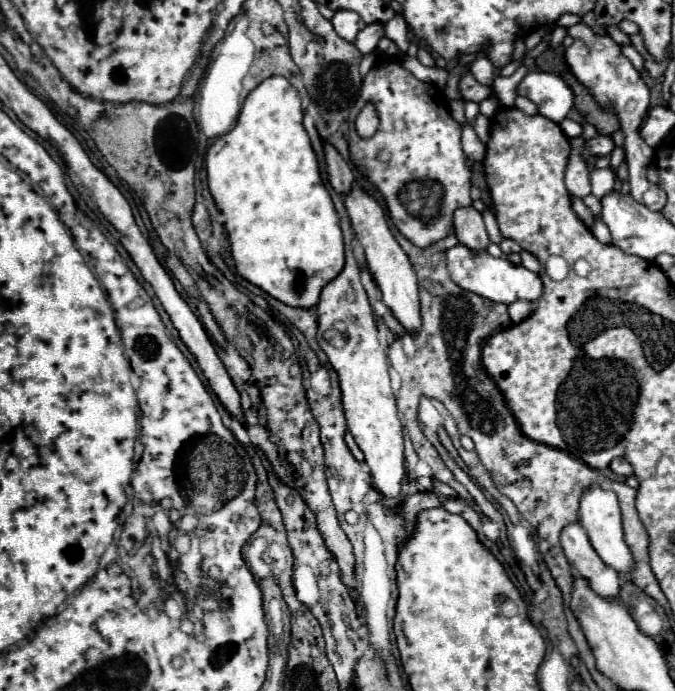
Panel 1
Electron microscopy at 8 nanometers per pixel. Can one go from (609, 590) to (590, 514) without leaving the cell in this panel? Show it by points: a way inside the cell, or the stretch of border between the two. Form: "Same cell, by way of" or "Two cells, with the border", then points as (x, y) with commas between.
Two cells, with the border (579, 521), (599, 558), (609, 568), (616, 570), (619, 574)

